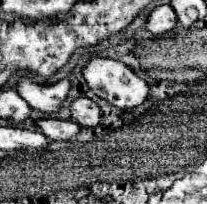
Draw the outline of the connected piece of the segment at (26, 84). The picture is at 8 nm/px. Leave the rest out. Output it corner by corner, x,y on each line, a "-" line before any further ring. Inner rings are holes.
20,78
16,82
16,90
28,102
30,108
50,114
50,112
56,112
62,100
68,96
70,80
62,78
54,84
40,84
32,78

